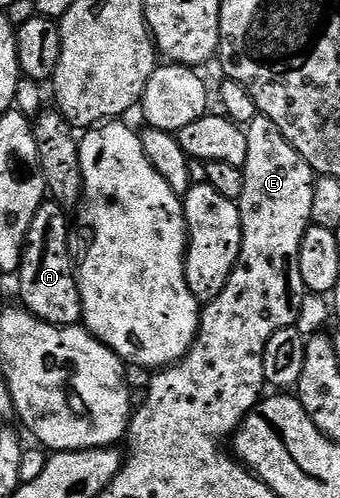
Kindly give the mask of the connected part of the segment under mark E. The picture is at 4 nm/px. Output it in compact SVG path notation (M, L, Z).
M257 116L246 125L245 132L249 155L242 167L245 191L241 191L241 199L237 202L243 232L239 262L221 295L206 302L201 313L199 335L190 353L182 361L152 376L155 378L147 389L147 398L140 409L138 406L134 410L129 426L129 452L134 457L183 457L183 453L179 453L179 433L211 433L230 438L264 396L263 356L269 339L273 339L277 331L290 329L298 322L302 301L308 294L301 279L299 256L301 239L305 239L305 231L312 226L311 208L317 174L283 138L273 119Z

